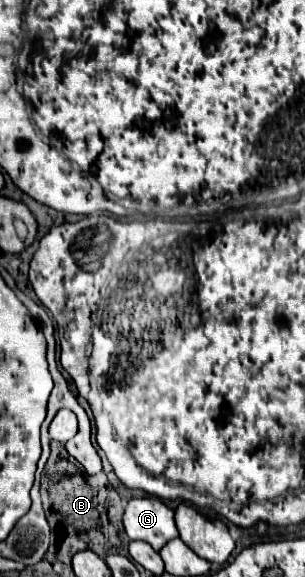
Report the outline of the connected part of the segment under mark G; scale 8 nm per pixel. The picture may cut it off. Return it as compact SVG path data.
M133 498L129 500L123 526L129 540L143 540L153 550L161 550L169 540L177 538L175 512L167 508L159 498Z

